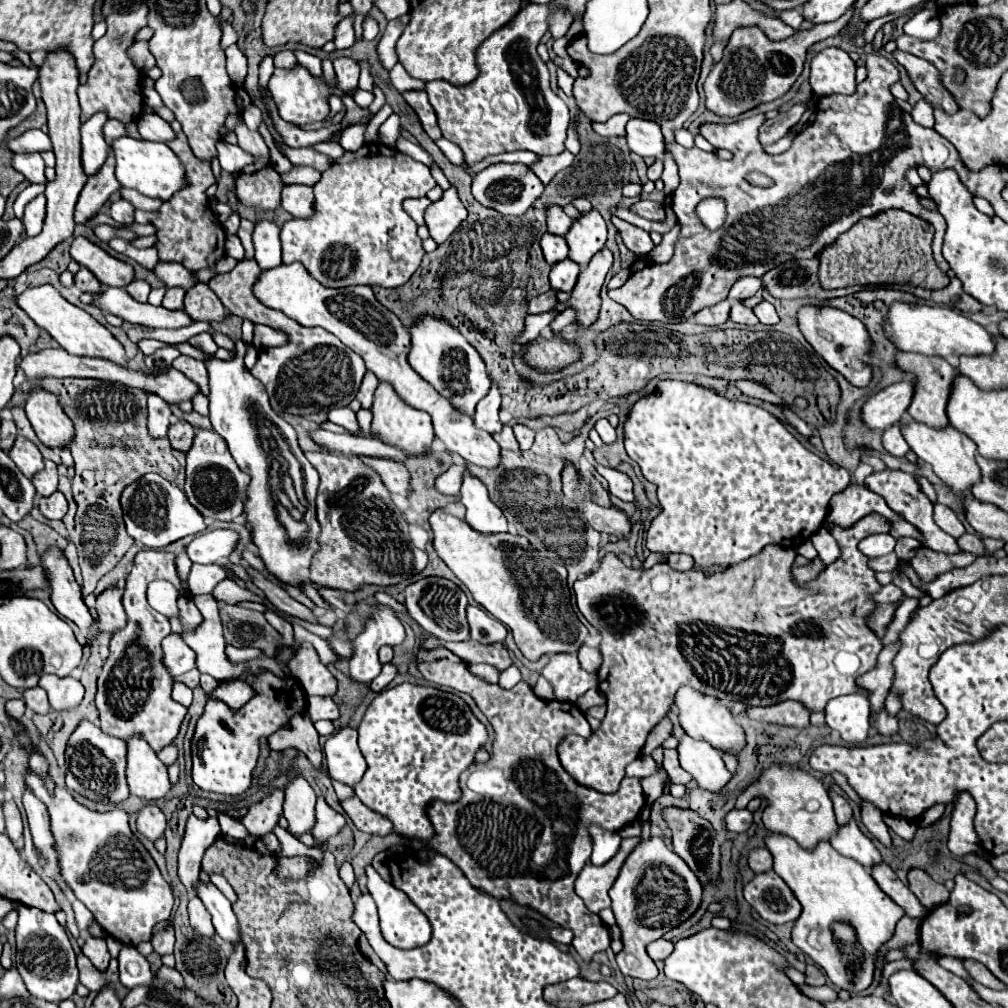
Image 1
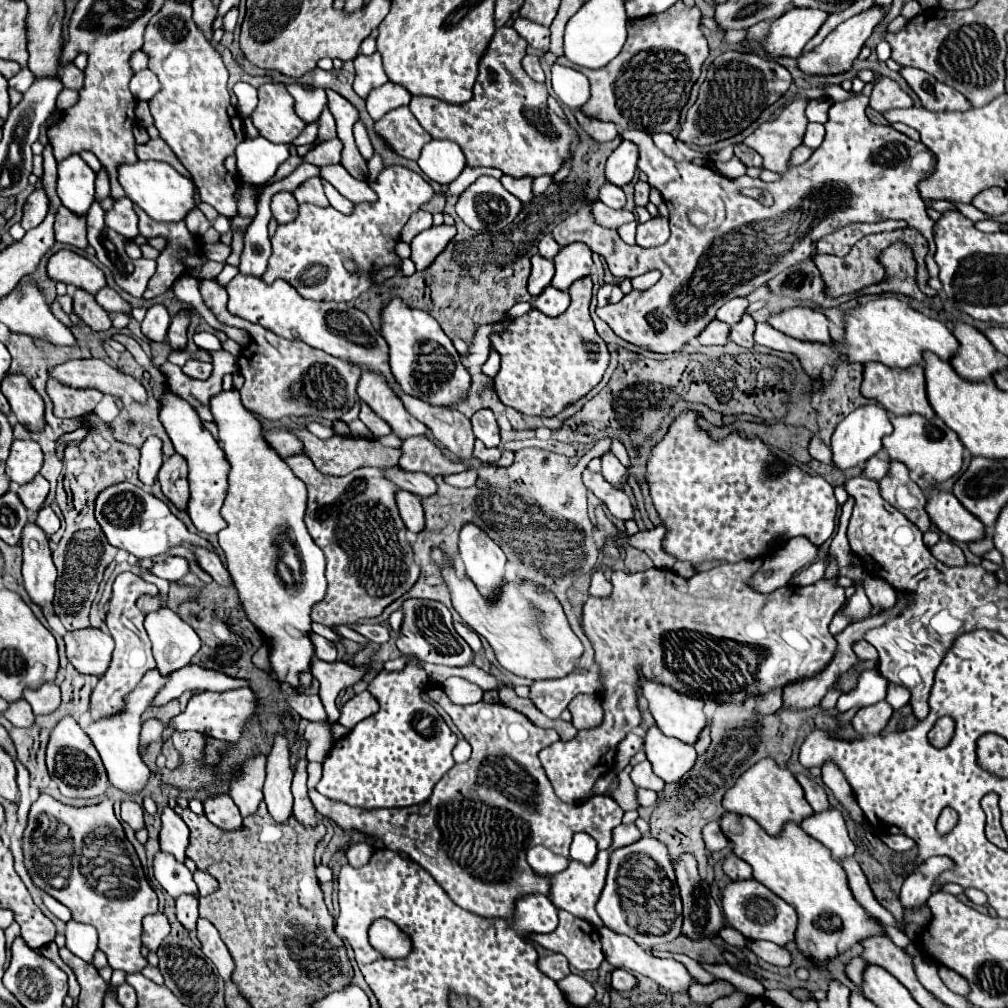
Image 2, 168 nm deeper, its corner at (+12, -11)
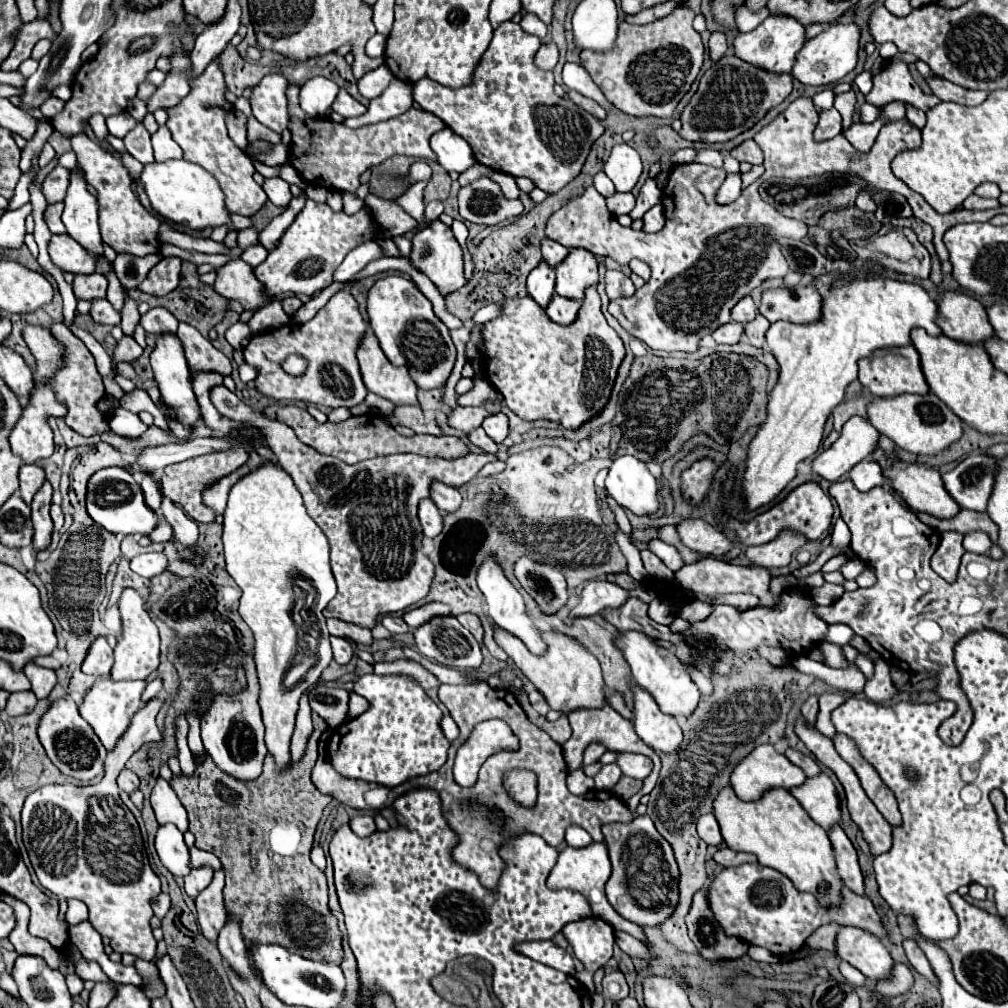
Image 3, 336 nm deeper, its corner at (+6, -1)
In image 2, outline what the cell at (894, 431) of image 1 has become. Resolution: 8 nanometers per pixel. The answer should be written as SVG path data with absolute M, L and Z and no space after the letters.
M876 454L872 456L872 460L868 460L864 466L862 466L862 474L870 480L876 480L880 482L888 472L888 456L886 454Z

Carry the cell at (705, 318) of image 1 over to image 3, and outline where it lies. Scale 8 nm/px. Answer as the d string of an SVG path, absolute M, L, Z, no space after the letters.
M732 320L726 326L720 326L718 330L714 330L712 338L716 342L720 342L720 344L736 344L736 342L740 342L742 332L744 332L744 326L740 322L734 322Z

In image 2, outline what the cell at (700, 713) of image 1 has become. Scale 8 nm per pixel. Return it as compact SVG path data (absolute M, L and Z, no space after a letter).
M642 674L638 678L640 692L650 704L650 712L656 720L656 726L670 738L694 744L698 740L700 730L706 726L702 700L676 692L666 684L646 680Z

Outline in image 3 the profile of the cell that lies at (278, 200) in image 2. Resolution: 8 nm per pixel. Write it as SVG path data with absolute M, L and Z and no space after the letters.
M268 178L264 184L262 184L264 192L268 194L268 200L276 206L282 206L286 208L292 200L292 192L290 192L290 184L284 182L282 178Z

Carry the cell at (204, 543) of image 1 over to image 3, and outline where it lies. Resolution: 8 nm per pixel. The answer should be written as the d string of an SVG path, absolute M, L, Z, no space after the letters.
M150 552L150 554L140 554L136 558L130 560L130 568L146 578L154 578L162 572L168 570L168 560L164 554L160 552Z

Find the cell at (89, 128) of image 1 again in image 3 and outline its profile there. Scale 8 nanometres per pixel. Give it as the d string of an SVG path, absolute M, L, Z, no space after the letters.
M78 166L70 170L72 178L70 178L70 186L68 186L68 194L64 198L64 214L62 214L62 222L68 230L68 234L82 244L88 252L92 254L102 254L102 238L100 238L100 230L98 230L98 200L94 194L88 192L88 182L84 176L84 170L80 170Z

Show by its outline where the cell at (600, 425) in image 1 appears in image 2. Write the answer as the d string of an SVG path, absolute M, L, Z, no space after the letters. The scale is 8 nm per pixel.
M606 452L602 456L602 476L606 478L606 482L610 482L616 490L624 490L628 476L626 476L626 468L620 464L620 460L612 454Z

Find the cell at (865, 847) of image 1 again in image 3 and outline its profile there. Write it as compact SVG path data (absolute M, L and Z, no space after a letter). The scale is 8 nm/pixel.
M826 774L808 778L802 786L792 788L790 792L808 812L808 816L824 830L832 830L834 826L840 824L842 810L840 810L838 794L832 780Z

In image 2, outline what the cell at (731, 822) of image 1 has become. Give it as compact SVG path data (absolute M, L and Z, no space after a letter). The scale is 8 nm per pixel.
M708 822L704 828L702 828L702 838L704 838L704 844L710 852L716 852L716 850L722 850L728 846L728 840L726 836L720 832L720 826L718 822Z

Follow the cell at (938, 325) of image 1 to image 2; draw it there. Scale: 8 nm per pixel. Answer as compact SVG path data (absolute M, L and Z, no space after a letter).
M880 296L876 300L870 300L866 304L858 304L854 308L848 308L844 312L844 342L842 344L820 344L820 342L800 342L794 340L778 330L774 330L766 322L756 324L754 340L760 346L778 350L778 352L790 352L794 354L802 370L816 382L822 380L824 366L834 366L840 356L846 358L846 362L884 362L890 368L908 368L912 364L924 364L922 354L924 350L934 352L942 360L950 360L952 354L958 348L958 342L954 340L954 334L946 328L944 322L936 318L928 318L926 314L914 310L908 302L894 298L894 296Z

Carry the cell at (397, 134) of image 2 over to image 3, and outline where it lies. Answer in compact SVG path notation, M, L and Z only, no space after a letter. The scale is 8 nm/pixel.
M296 84L288 88L290 118L292 118L290 130L294 134L290 164L310 184L320 184L320 186L326 186L328 190L356 192L360 186L360 174L366 168L372 168L384 162L392 154L408 154L414 158L436 160L428 140L432 134L446 128L446 124L438 116L412 106L410 110L406 110L406 114L400 114L398 118L390 118L374 126L362 126L358 130L352 130L336 122L330 122L328 118L308 118L298 106L298 90L300 88Z

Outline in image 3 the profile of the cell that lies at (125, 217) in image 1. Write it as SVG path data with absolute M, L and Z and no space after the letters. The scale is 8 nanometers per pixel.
M78 134L72 138L72 150L76 152L78 166L84 170L86 180L98 190L98 204L100 204L100 230L102 240L110 244L116 252L130 252L136 256L156 254L158 250L158 220L138 202L138 198L132 194L132 178L128 176L128 170L122 166L122 162L108 152L104 152L94 140L90 140L86 134Z

